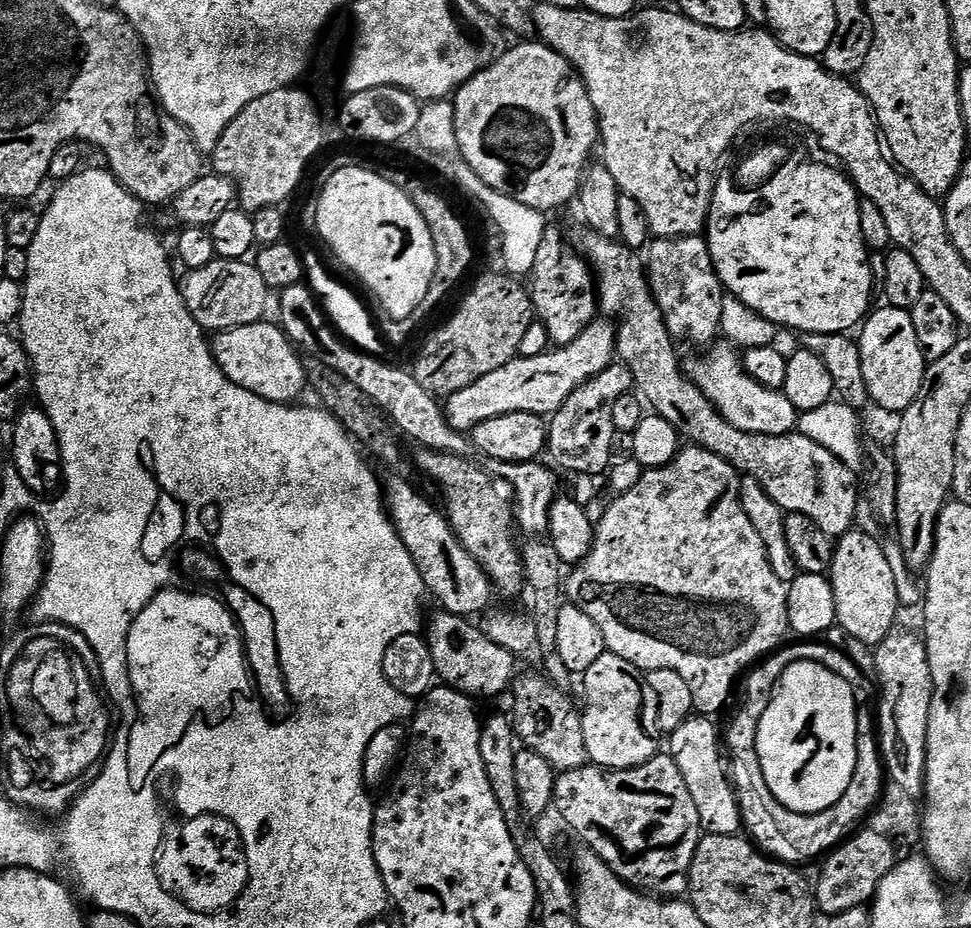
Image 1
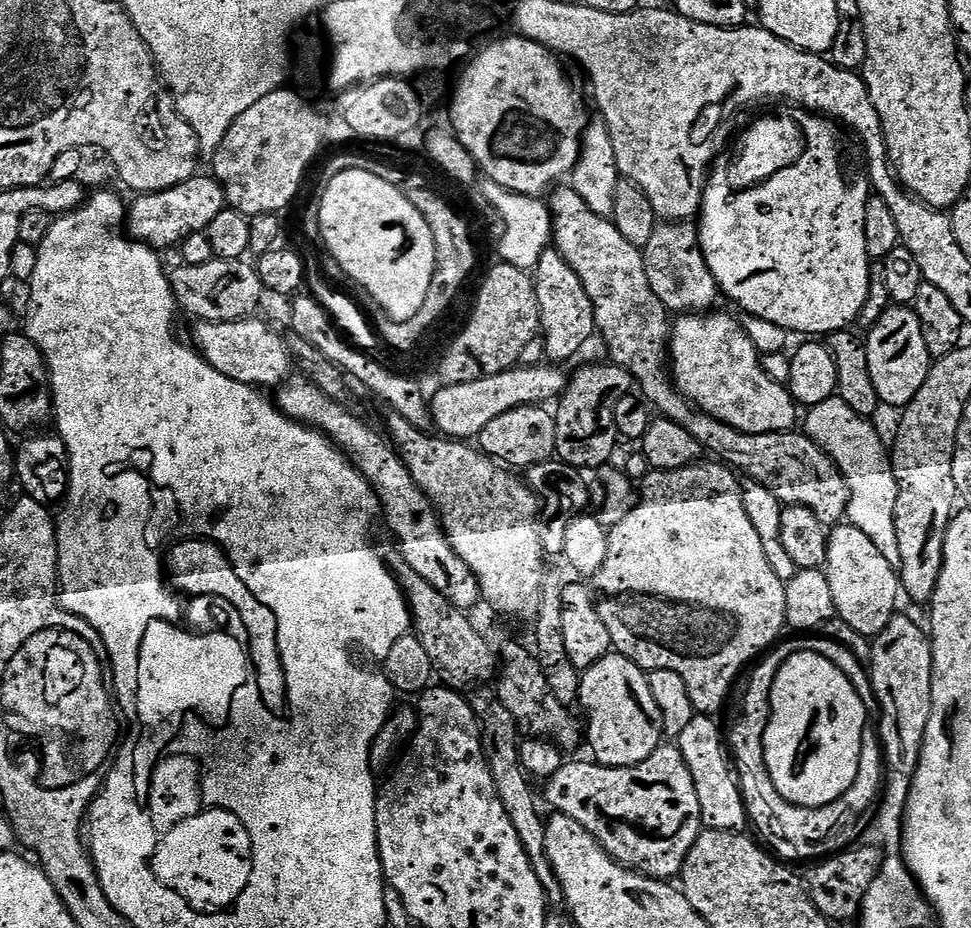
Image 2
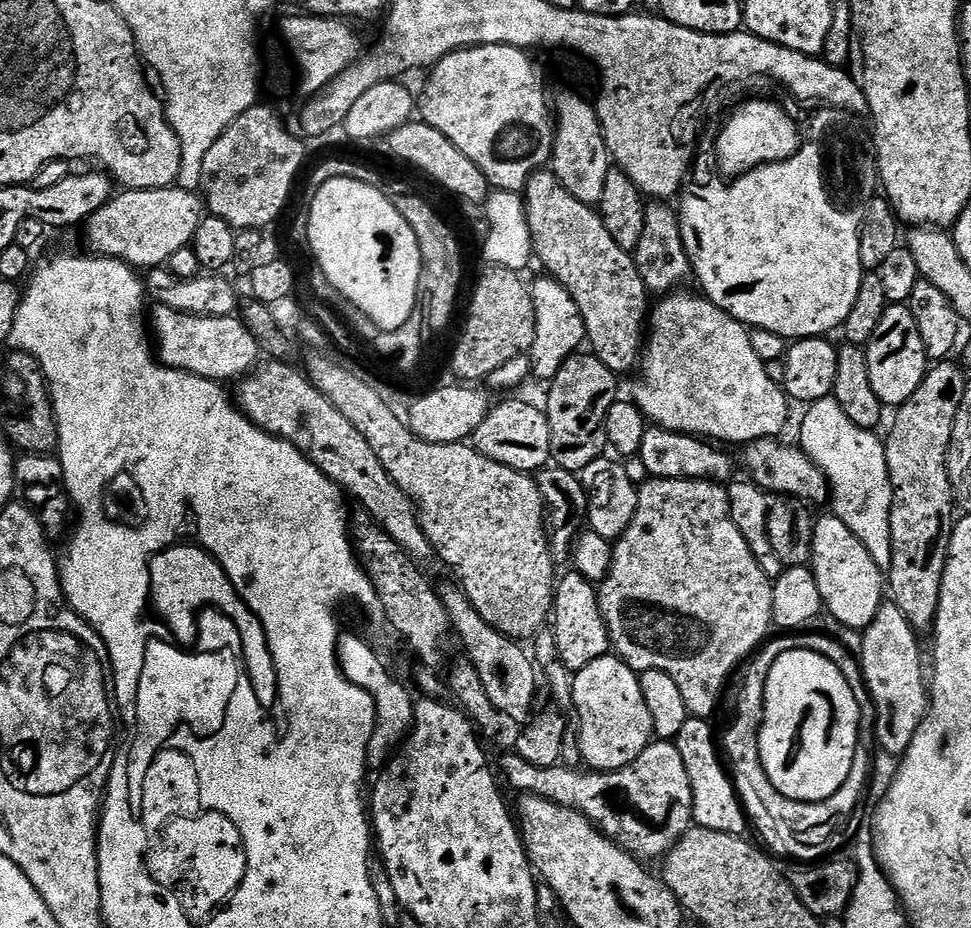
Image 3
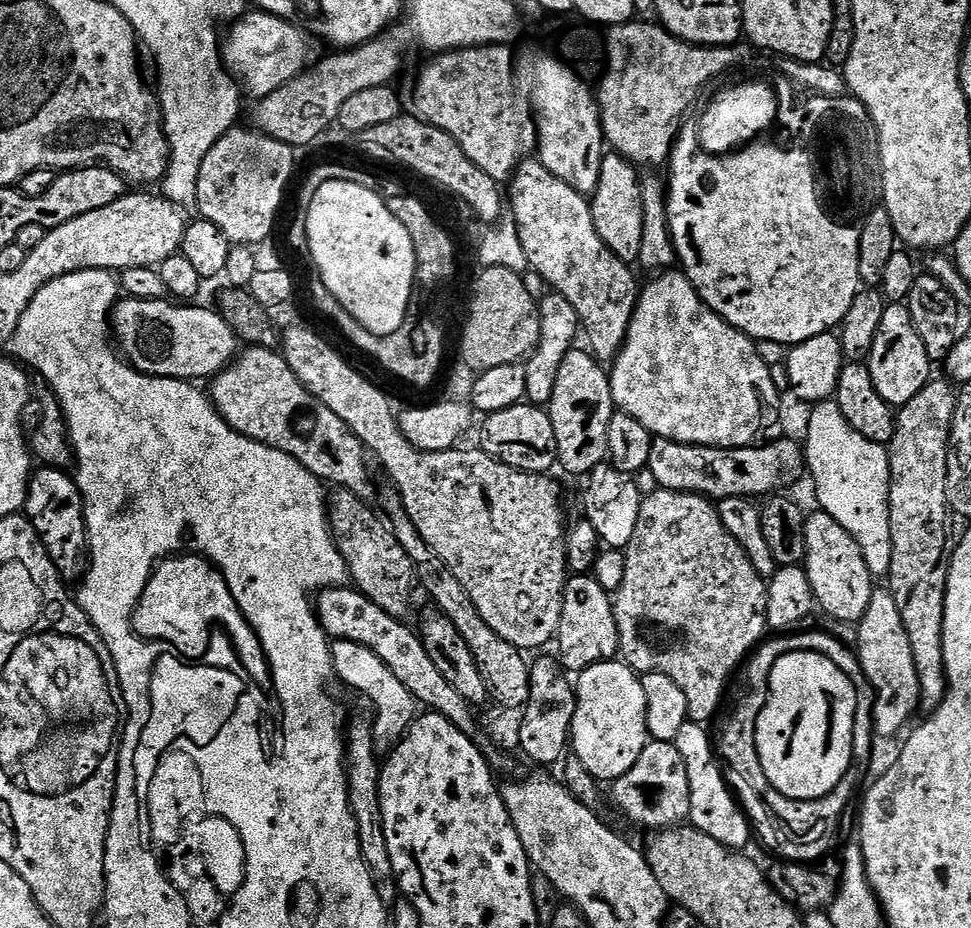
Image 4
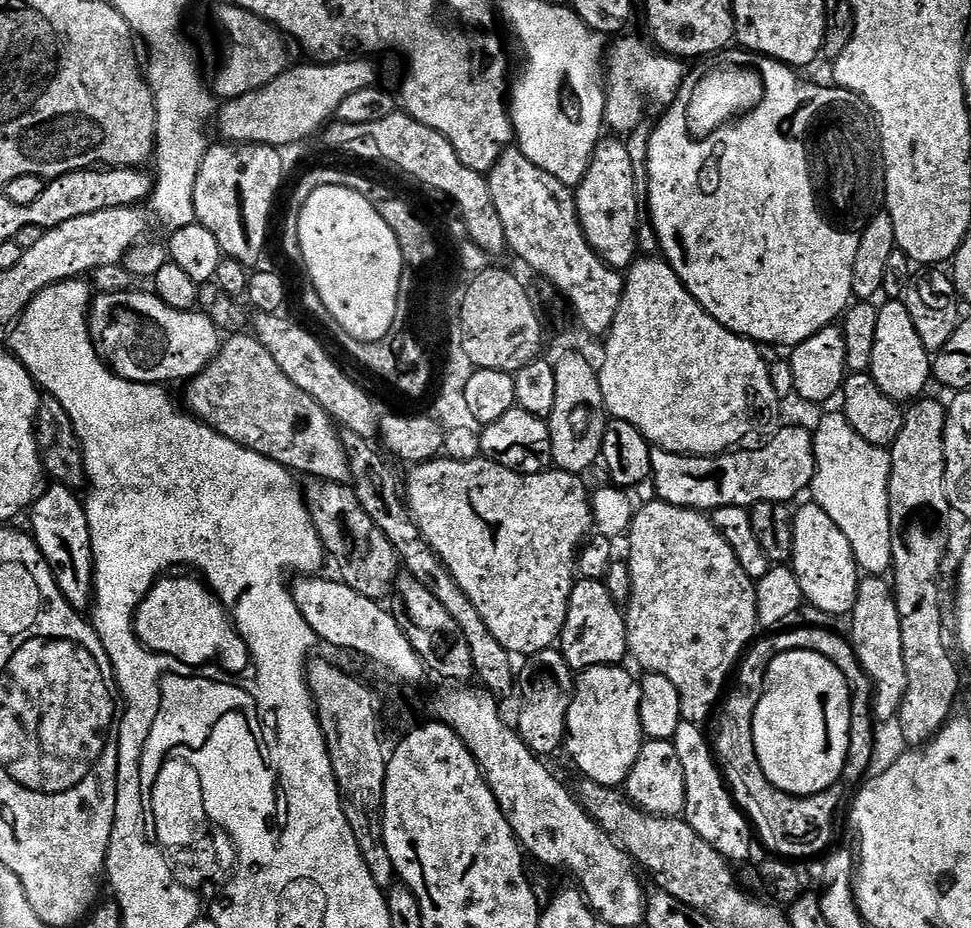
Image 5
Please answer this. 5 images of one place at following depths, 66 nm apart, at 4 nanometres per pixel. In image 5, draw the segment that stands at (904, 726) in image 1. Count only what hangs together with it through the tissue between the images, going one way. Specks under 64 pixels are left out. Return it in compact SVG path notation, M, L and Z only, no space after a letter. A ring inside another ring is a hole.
M865 575L858 586L850 613L850 643L874 689L874 716L877 721L897 719L906 694L906 662L902 662L902 622L898 618L896 593L889 581Z

